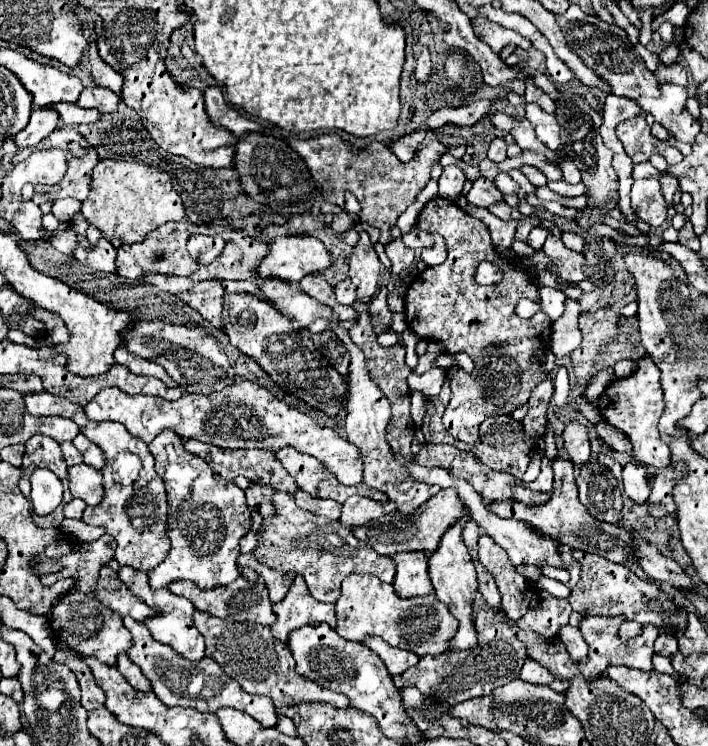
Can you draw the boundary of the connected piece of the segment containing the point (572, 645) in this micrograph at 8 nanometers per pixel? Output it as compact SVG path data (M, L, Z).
M565 625L561 631L559 631L559 637L561 641L565 643L569 655L575 659L575 661L583 661L587 657L587 643L585 639L581 637L581 631L577 627L571 627L571 625Z

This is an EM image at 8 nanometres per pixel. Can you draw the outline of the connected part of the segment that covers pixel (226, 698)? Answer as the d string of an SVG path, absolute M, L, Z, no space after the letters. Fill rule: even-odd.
M123 617L125 627L133 635L133 645L127 651L131 661L141 667L143 675L151 681L153 693L167 705L167 707L193 707L203 713L213 713L215 709L231 707L237 711L243 711L257 719L263 727L275 727L277 725L277 711L271 701L271 697L259 697L245 693L237 681L233 681L225 671L211 661L209 657L203 657L201 661L189 661L183 659L177 651L173 651L169 645L163 645L153 639L153 635L147 631L147 627L131 617Z

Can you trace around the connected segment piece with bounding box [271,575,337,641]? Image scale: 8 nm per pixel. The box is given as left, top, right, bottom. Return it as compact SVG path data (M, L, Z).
M301 575L295 577L287 597L273 605L273 611L277 615L277 621L271 625L273 637L279 641L287 641L289 631L299 629L309 623L327 623L331 629L335 629L335 605L317 601Z

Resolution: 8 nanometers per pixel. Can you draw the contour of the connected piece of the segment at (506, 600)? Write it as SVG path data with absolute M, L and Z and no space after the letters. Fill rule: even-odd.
M483 535L479 539L479 563L495 577L503 599L503 609L509 621L515 623L529 607L529 583L515 571L507 553L489 535Z

